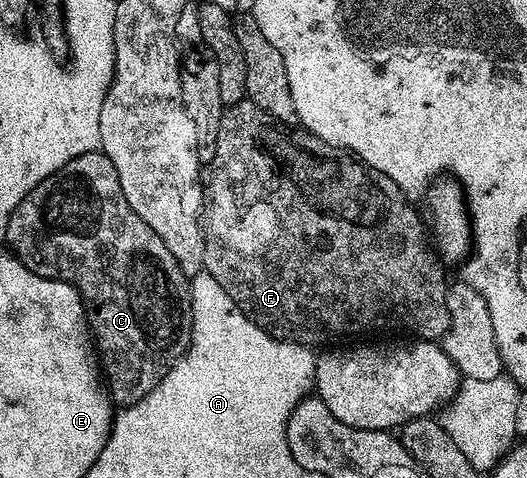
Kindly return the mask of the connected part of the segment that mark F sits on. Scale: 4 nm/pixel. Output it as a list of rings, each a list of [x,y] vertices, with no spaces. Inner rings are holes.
[[[249,99],[224,107],[215,158],[209,165],[211,173],[208,176],[206,173],[205,176],[204,269],[213,274],[213,278],[217,278],[217,286],[221,286],[225,294],[229,294],[229,298],[244,316],[249,317],[257,327],[276,340],[316,346],[315,344],[323,344],[326,340],[335,340],[338,336],[367,338],[370,337],[367,336],[370,332],[396,332],[399,335],[396,337],[399,338],[442,341],[451,321],[447,309],[449,280],[443,277],[444,265],[433,255],[424,225],[423,228],[419,225],[419,220],[407,201],[410,199],[399,189],[397,182],[393,182],[393,178],[380,172],[372,172],[358,156],[347,149],[333,146],[306,130],[290,132],[287,128],[290,127],[272,118],[265,110],[261,110],[261,106]],[[235,200],[243,200],[243,204],[255,204],[255,212],[279,212],[279,220],[235,220]]]

